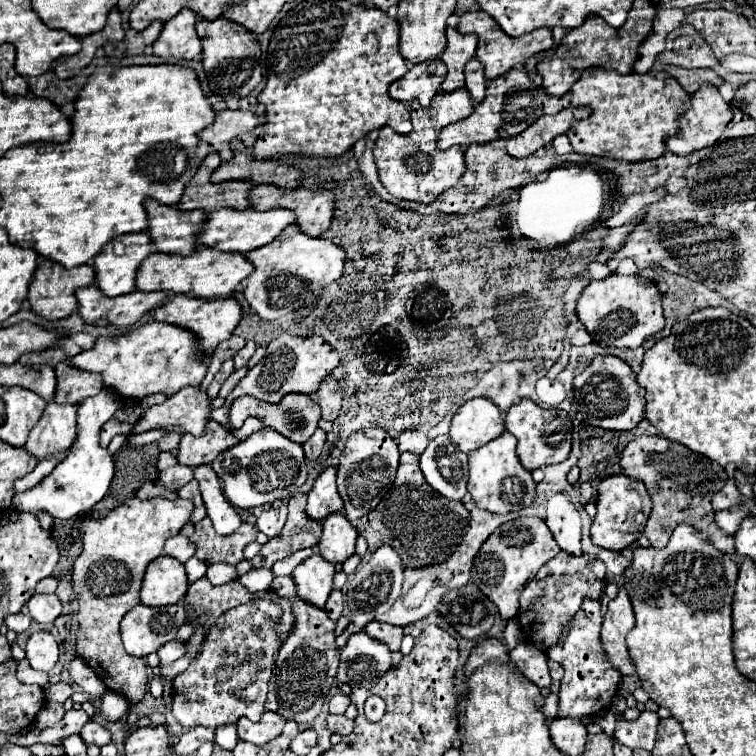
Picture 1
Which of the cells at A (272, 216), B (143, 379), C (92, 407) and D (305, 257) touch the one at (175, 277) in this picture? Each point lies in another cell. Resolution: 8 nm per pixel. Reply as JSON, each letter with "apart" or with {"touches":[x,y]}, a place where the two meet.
{"A":{"touches":[220,250]},"B":"apart","C":"apart","D":{"touches":[252,269]}}

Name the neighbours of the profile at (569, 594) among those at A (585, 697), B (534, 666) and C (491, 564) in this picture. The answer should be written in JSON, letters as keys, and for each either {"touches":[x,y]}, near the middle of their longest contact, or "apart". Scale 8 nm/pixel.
{"A":{"touches":[570,621]},"B":{"touches":[534,645]},"C":{"touches":[531,580]}}

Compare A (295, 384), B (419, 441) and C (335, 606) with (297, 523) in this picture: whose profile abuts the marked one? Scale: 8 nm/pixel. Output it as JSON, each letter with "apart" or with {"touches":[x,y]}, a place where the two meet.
{"A":"apart","B":"apart","C":"apart"}

